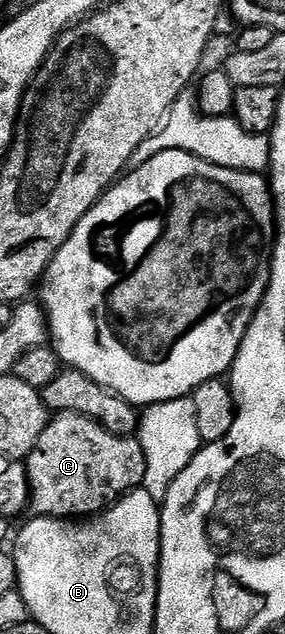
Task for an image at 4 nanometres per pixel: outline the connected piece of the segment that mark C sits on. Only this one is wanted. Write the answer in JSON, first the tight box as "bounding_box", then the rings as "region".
{"bounding_box":[24,412,146,520],"region":[[[59,412],[49,417],[44,434],[40,434],[40,438],[36,442],[36,446],[31,450],[30,455],[24,461],[26,465],[26,473],[30,479],[30,503],[29,511],[35,517],[49,516],[52,520],[69,520],[71,518],[89,518],[97,516],[98,513],[106,511],[112,505],[122,499],[127,492],[134,491],[135,488],[142,487],[144,482],[144,470],[146,469],[146,459],[144,458],[144,450],[142,444],[134,436],[117,436],[112,434],[104,426],[100,426],[97,420],[88,418],[84,414],[76,414],[75,412]]]}

